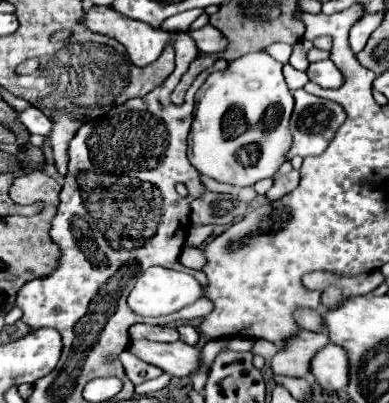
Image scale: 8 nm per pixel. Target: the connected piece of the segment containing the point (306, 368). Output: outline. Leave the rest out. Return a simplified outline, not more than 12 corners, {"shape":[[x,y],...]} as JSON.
{"shape":[[301,331],[271,359],[275,375],[307,377],[327,333]]}

